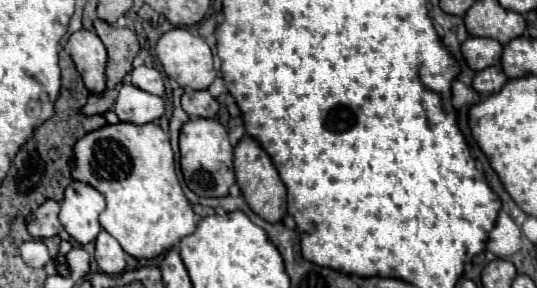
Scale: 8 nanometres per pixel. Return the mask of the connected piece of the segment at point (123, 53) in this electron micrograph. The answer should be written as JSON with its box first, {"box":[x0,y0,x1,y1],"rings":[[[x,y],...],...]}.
{"box":[93,19,139,89],"rings":[[[97,19],[93,25],[107,49],[107,89],[115,89],[123,83],[123,77],[133,69],[131,61],[139,53],[137,35],[127,27],[115,27],[101,19]]]}

